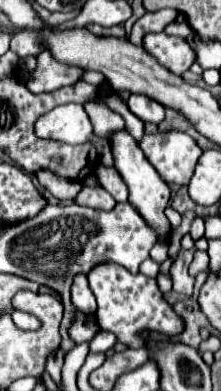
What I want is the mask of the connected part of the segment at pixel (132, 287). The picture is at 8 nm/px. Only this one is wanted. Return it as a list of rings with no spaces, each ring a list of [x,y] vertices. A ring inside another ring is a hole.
[[[101,263],[101,267],[93,267],[93,271],[89,271],[89,285],[93,295],[97,297],[97,319],[101,323],[101,329],[115,333],[121,343],[133,349],[139,349],[145,343],[145,339],[137,337],[141,329],[165,335],[183,331],[181,317],[173,313],[171,305],[163,299],[157,281],[151,277],[145,277],[141,273],[133,275],[125,271],[125,267],[117,267],[115,263]]]

